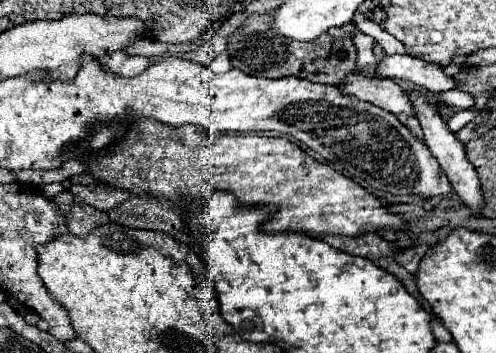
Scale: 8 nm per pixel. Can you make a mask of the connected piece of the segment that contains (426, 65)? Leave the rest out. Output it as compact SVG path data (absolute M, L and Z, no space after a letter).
M409 54L385 56L377 68L377 74L383 78L393 78L403 84L415 84L415 86L425 88L433 94L457 88L455 78L447 76L439 64L419 60Z

